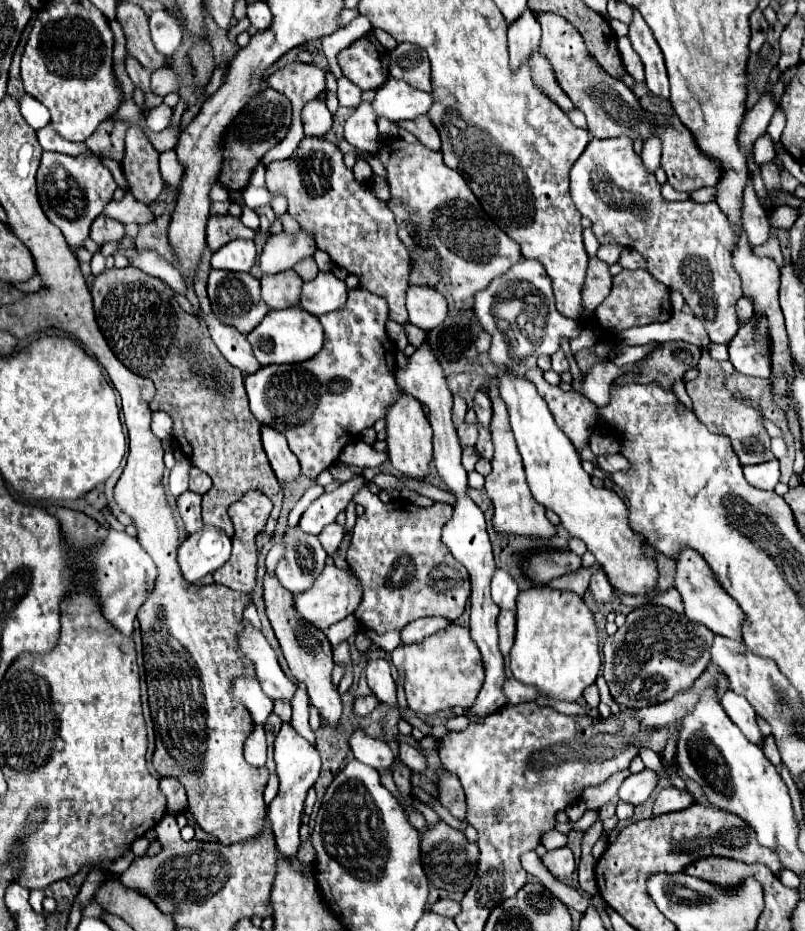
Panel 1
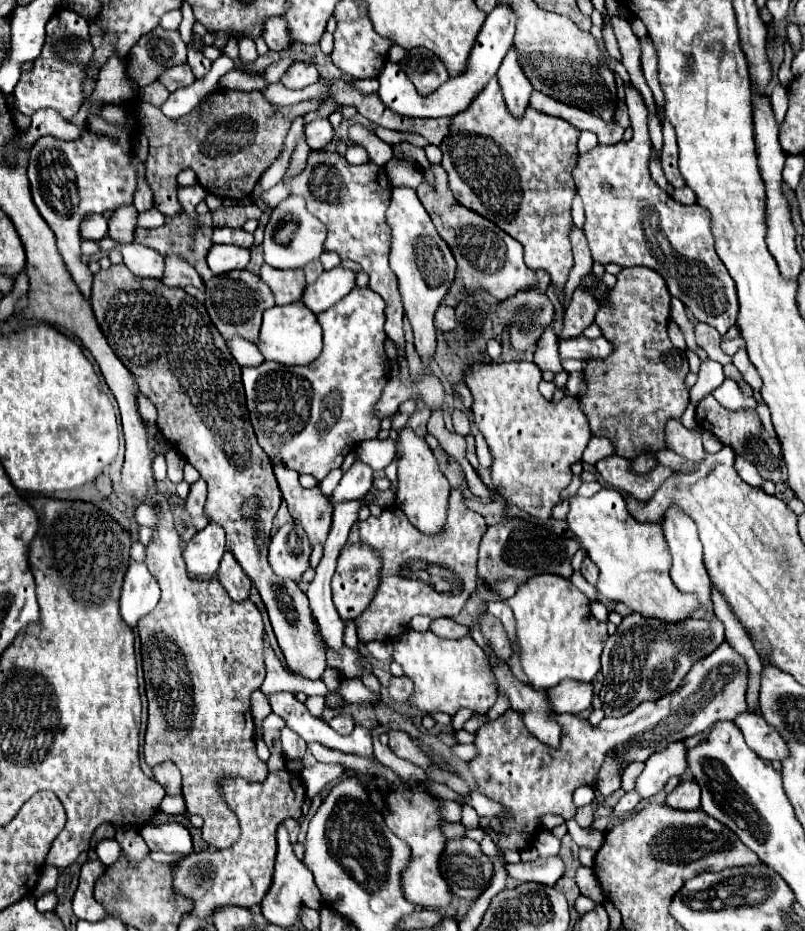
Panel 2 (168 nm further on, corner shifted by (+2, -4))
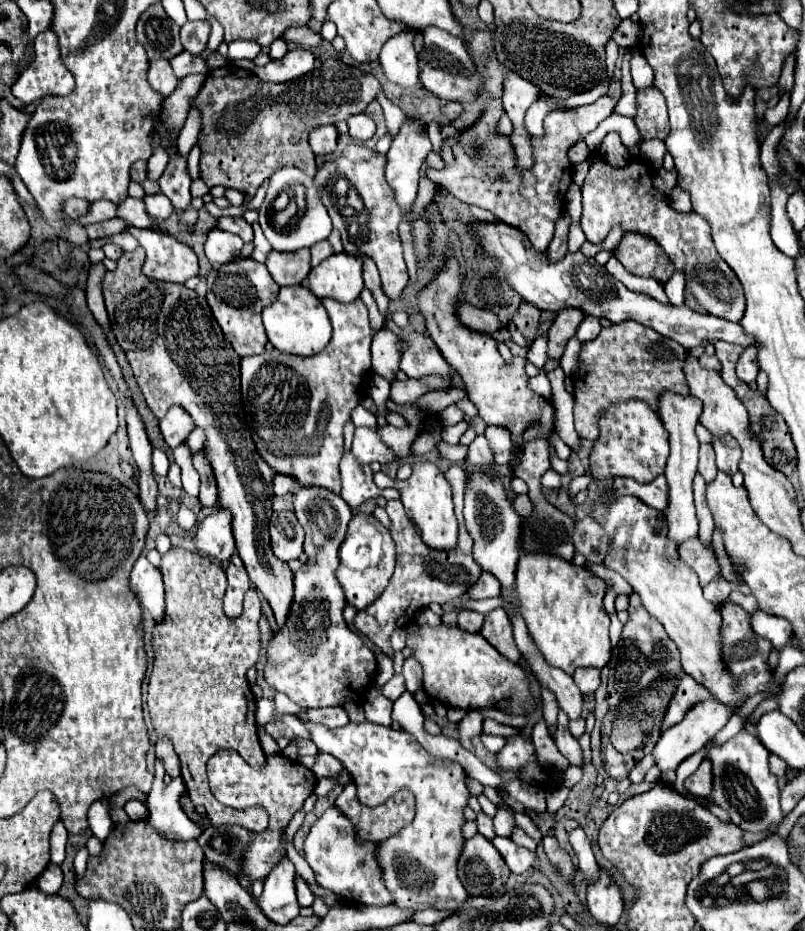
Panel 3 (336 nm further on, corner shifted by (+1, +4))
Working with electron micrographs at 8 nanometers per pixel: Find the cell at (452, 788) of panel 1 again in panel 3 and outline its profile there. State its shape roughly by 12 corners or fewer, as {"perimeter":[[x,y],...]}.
{"perimeter":[[478,814],[478,832],[488,840],[496,838],[492,818]]}

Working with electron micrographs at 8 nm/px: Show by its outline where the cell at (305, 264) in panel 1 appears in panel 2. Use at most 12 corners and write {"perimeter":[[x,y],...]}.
{"perimeter":[[319,260],[303,268],[307,284],[315,282],[323,272]]}

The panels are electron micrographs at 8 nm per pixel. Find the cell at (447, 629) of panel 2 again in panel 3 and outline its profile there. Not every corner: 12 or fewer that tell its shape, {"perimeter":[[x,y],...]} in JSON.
{"perimeter":[[462,610],[458,626],[478,632],[484,624],[484,614]]}

